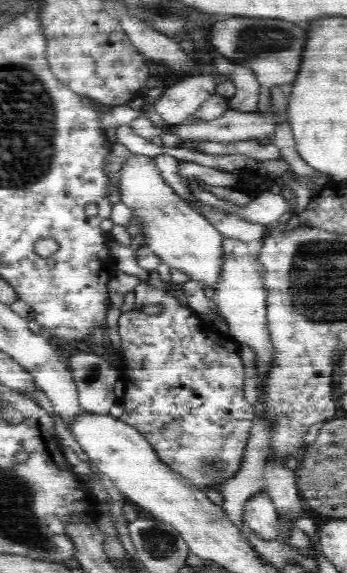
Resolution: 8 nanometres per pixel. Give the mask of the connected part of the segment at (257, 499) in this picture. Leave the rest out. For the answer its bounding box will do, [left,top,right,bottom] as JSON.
[244,488,280,539]

